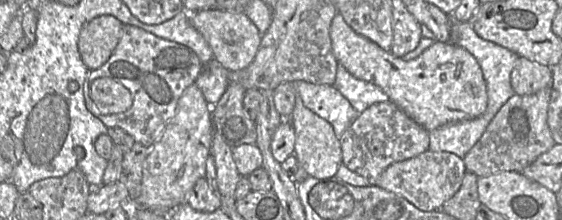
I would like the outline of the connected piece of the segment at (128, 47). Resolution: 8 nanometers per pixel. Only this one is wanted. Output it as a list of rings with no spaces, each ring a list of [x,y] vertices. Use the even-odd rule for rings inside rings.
[[[124,25],[114,52],[100,68],[88,72],[87,82],[93,82],[97,78],[111,78],[121,83],[132,95],[132,106],[119,114],[104,115],[99,110],[100,115],[91,113],[108,128],[121,128],[136,142],[150,148],[158,140],[168,122],[175,115],[178,101],[183,92],[195,83],[203,72],[205,65],[191,48],[183,44],[157,37],[132,25]]]

